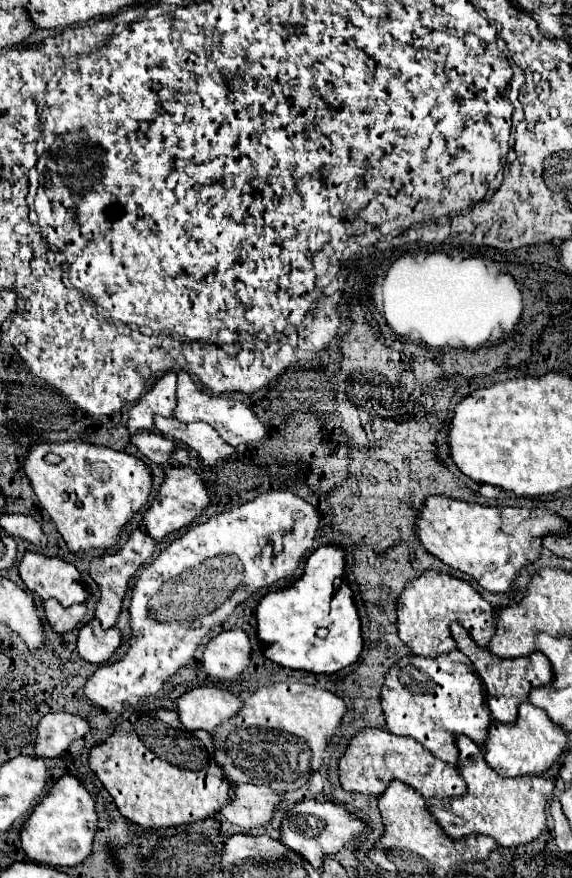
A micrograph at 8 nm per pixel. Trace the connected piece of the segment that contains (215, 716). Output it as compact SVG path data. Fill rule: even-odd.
M197 686L175 698L175 710L187 730L211 732L223 720L235 716L242 706L238 696L215 686Z

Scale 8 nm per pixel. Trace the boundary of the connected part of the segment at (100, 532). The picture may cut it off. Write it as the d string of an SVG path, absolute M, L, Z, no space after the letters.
M81 440L61 444L41 442L37 446L31 446L23 462L23 470L31 482L35 496L55 522L59 534L63 536L71 552L85 552L93 548L105 550L117 544L121 528L127 524L127 520L133 518L133 514L143 506L143 502L147 502L151 490L151 470L141 460L125 452L115 452L111 448L87 444Z

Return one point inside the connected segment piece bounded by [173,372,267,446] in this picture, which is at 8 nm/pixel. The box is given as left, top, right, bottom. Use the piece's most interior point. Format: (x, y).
(236, 424)

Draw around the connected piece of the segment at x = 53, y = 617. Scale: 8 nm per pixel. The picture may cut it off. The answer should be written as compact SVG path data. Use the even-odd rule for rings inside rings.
M45 600L43 610L45 610L45 618L47 618L49 626L57 634L65 634L65 632L73 630L85 616L83 604L73 604L69 608L63 608L57 600Z

